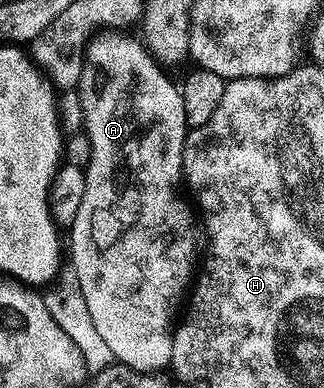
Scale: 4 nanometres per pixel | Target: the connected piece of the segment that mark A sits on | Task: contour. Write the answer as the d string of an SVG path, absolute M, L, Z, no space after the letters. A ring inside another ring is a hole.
M111 32L96 33L88 41L86 66L77 87L79 106L83 109L82 129L89 136L91 159L85 167L85 197L69 228L69 266L77 272L77 284L81 284L81 296L85 296L89 317L93 319L97 333L105 340L109 352L113 352L115 362L134 370L163 372L170 367L173 352L171 317L175 314L175 305L184 301L185 291L192 285L193 271L197 266L197 218L192 207L187 207L179 199L179 186L181 190L184 181L183 145L189 129L185 120L185 100L182 89L171 83L167 75L170 73L152 60L151 53L138 37L107 33ZM103 174L115 174L116 180L123 186L131 182L131 190L103 190L99 183Z

